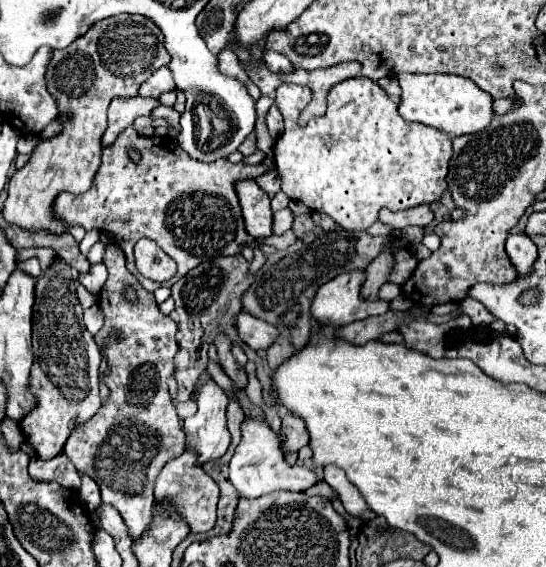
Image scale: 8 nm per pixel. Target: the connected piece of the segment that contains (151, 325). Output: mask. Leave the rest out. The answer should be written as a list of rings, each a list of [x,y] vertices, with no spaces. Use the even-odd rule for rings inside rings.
[[[107,245],[105,255],[103,255],[103,263],[107,265],[109,277],[107,283],[101,291],[101,309],[105,313],[105,327],[99,331],[97,341],[103,341],[109,333],[111,327],[117,327],[123,333],[123,339],[117,343],[109,343],[105,347],[105,357],[107,361],[117,361],[117,357],[121,357],[121,365],[117,365],[117,369],[111,369],[109,375],[103,375],[103,383],[109,389],[109,399],[101,405],[101,409],[87,421],[83,421],[81,425],[77,425],[63,451],[65,455],[71,459],[71,463],[81,469],[85,475],[89,475],[101,489],[101,499],[103,503],[113,505],[127,529],[129,529],[129,537],[137,539],[143,531],[145,525],[149,525],[149,515],[151,515],[151,507],[153,507],[153,485],[157,479],[157,473],[163,469],[163,465],[173,459],[179,457],[185,451],[185,433],[181,427],[181,421],[177,417],[177,411],[173,407],[169,389],[167,389],[167,377],[175,371],[173,367],[173,357],[179,351],[177,347],[177,323],[163,315],[157,307],[157,301],[153,297],[153,293],[149,293],[147,289],[143,289],[139,285],[139,281],[127,271],[125,267],[125,253],[121,251],[119,245]],[[125,287],[133,287],[137,301],[131,305],[131,301],[125,299]]]

